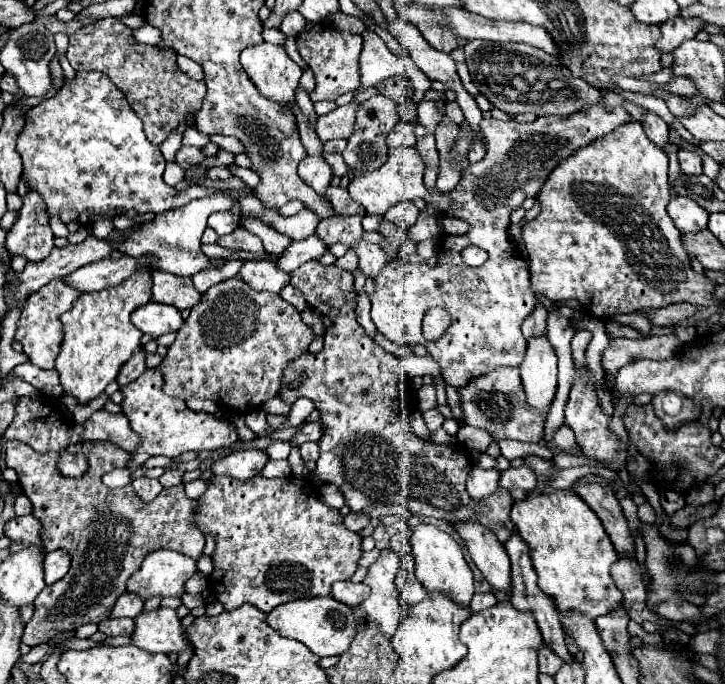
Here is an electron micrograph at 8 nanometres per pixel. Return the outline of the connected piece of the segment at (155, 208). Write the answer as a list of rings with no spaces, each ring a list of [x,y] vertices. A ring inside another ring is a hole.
[[[99,71],[77,73],[71,83],[65,83],[61,91],[51,97],[43,99],[39,105],[31,107],[25,115],[27,123],[25,129],[19,133],[17,151],[23,157],[23,177],[29,189],[37,191],[47,205],[49,215],[59,215],[63,223],[77,221],[81,225],[93,225],[97,219],[113,219],[115,215],[127,213],[135,209],[139,215],[143,213],[163,213],[173,207],[181,207],[197,197],[209,197],[215,193],[230,193],[235,200],[245,196],[255,196],[253,188],[240,191],[209,189],[209,187],[189,187],[189,189],[175,189],[163,181],[163,165],[165,157],[161,149],[143,133],[143,123],[129,107],[125,95]]]

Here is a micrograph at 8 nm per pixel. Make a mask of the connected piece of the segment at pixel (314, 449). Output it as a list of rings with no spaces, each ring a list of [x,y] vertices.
[[[309,441],[309,443],[303,443],[303,445],[299,447],[299,451],[301,451],[301,457],[303,457],[303,461],[307,461],[307,459],[313,459],[313,461],[317,461],[317,459],[319,459],[319,443],[313,443],[313,441]]]

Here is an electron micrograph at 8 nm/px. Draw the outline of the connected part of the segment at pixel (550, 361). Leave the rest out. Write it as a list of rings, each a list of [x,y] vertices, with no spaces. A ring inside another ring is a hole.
[[[545,337],[529,339],[527,355],[519,365],[523,389],[531,409],[549,409],[557,391],[557,357]]]

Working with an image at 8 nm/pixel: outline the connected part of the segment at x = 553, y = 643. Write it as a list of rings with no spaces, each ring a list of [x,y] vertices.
[[[513,531],[513,535],[509,537],[509,541],[505,543],[505,549],[511,557],[511,577],[513,577],[513,591],[511,591],[511,605],[517,609],[517,611],[525,611],[525,613],[533,613],[539,629],[541,629],[541,635],[545,639],[545,643],[563,659],[563,661],[571,661],[571,655],[565,647],[565,631],[563,631],[563,625],[561,625],[561,619],[559,619],[559,613],[555,609],[555,601],[545,595],[539,587],[537,587],[537,573],[533,569],[533,563],[531,563],[531,557],[529,557],[529,547],[527,543],[521,539],[521,535],[517,531]]]

